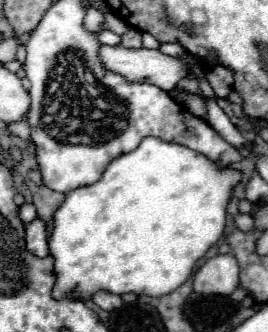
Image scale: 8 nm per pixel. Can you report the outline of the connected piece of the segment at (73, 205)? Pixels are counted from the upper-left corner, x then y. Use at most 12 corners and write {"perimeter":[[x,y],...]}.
{"perimeter":[[148,136],[66,194],[54,296],[164,296],[242,170]]}

